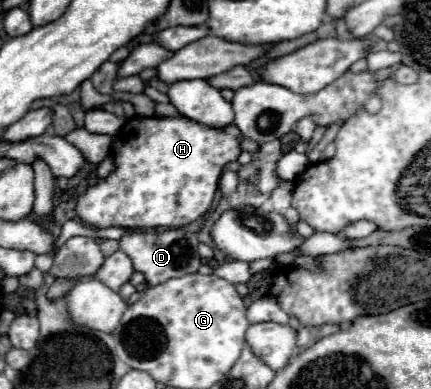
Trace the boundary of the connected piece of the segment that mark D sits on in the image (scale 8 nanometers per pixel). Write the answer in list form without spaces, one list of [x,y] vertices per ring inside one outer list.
[[[166,228],[166,230],[132,230],[120,238],[120,250],[130,256],[134,270],[142,272],[148,286],[162,284],[170,278],[180,278],[186,274],[198,272],[202,260],[196,254],[198,240],[194,232],[184,228]]]

